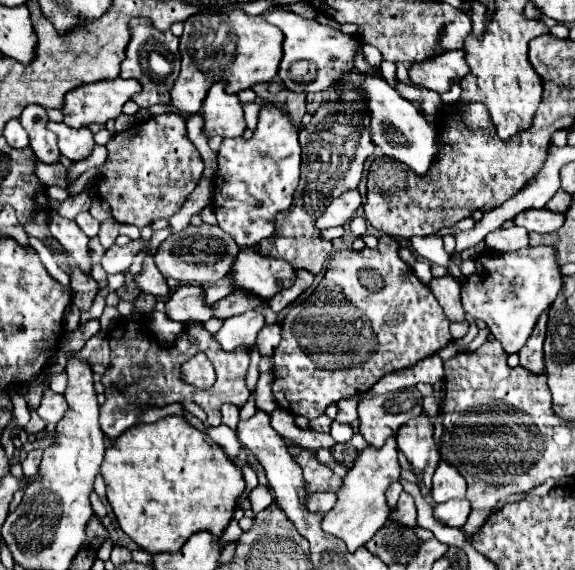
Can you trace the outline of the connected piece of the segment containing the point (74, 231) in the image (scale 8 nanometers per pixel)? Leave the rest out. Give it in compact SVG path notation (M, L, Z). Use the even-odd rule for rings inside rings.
M56 212L50 216L50 230L54 234L54 238L62 244L62 248L74 258L76 266L90 276L92 264L88 258L88 236L78 228L78 224L74 220L66 220L60 218Z

